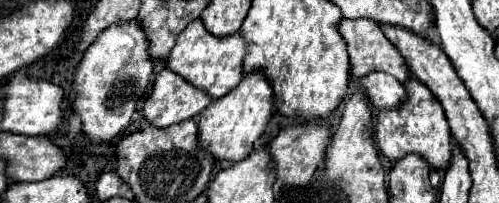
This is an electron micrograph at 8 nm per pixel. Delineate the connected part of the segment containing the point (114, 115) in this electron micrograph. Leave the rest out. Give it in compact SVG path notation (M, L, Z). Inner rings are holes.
M135 20L129 24L115 24L103 30L95 42L85 50L83 60L73 76L75 98L71 108L79 114L83 128L81 132L93 142L103 144L115 138L123 128L129 126L131 116L139 100L147 94L153 80L153 62L147 52L149 42Z

